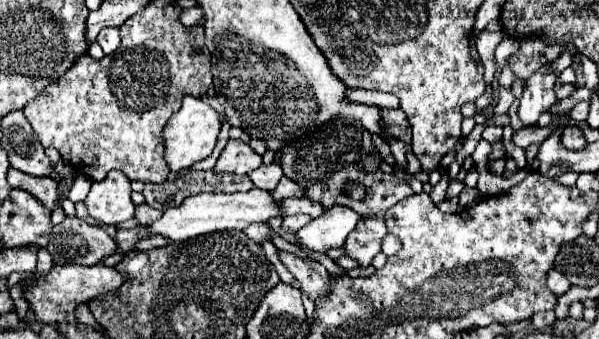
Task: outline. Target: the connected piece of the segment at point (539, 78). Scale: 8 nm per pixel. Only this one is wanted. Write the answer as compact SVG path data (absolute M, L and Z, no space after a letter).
M543 66L527 80L527 86L523 90L523 98L519 104L519 118L523 126L537 124L539 116L557 102L553 92L553 84L557 82L557 78L559 76L553 74L549 66Z

